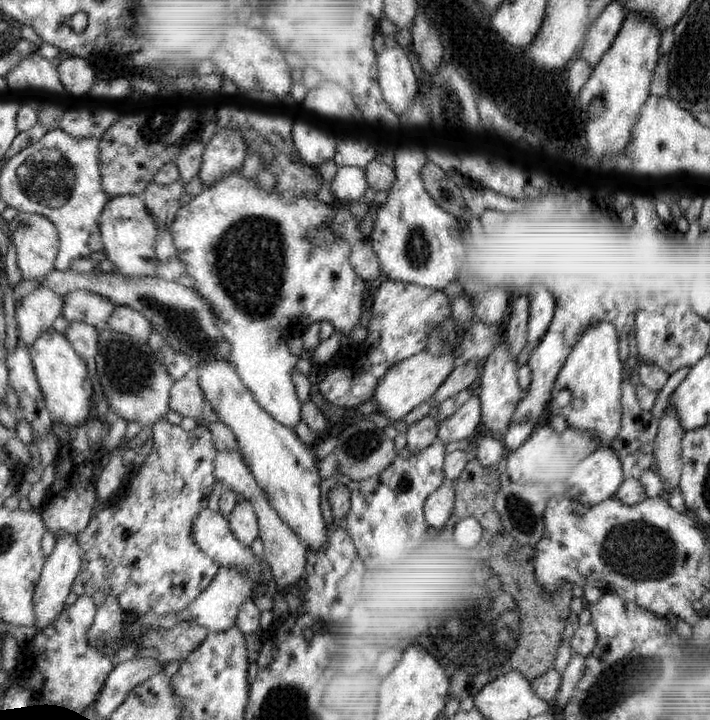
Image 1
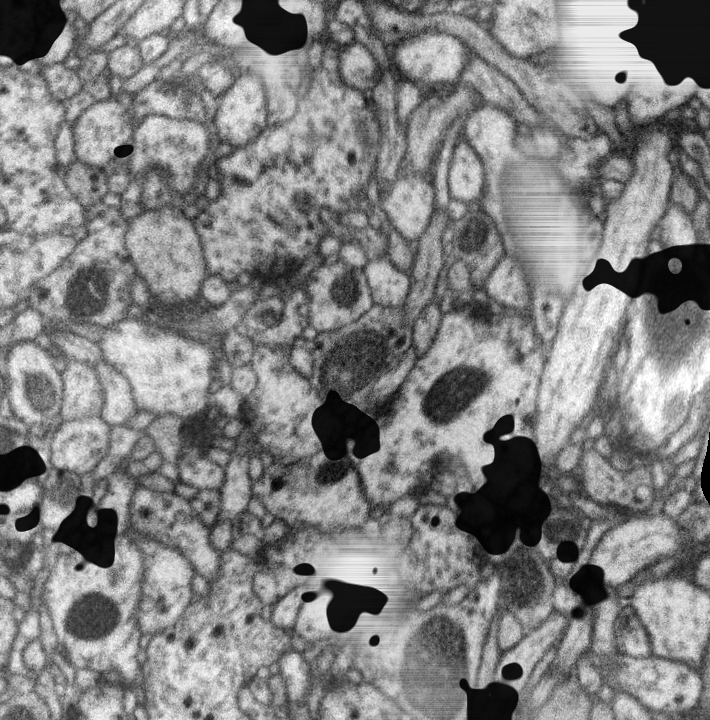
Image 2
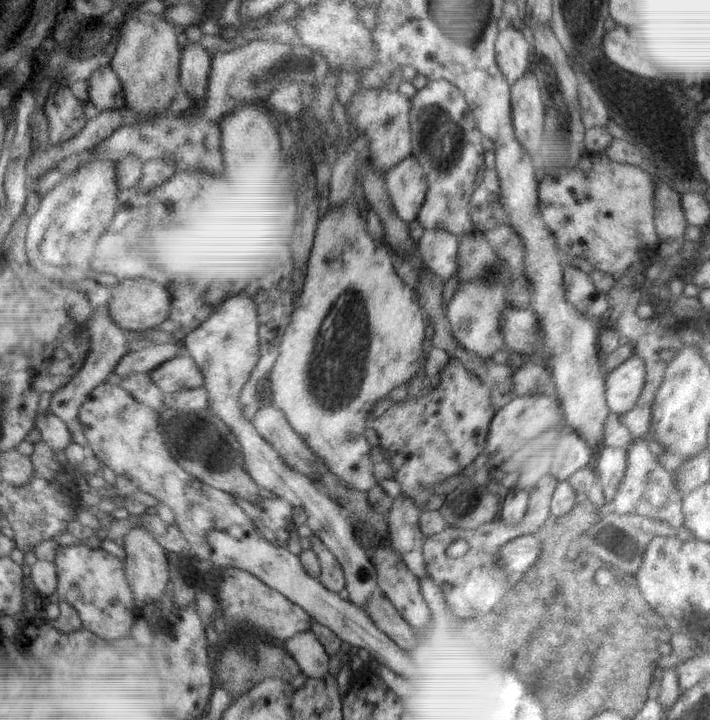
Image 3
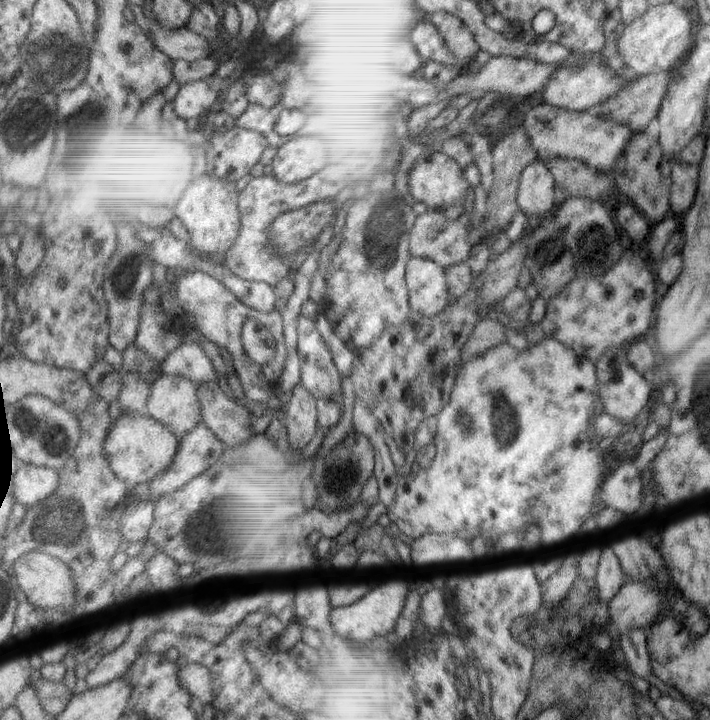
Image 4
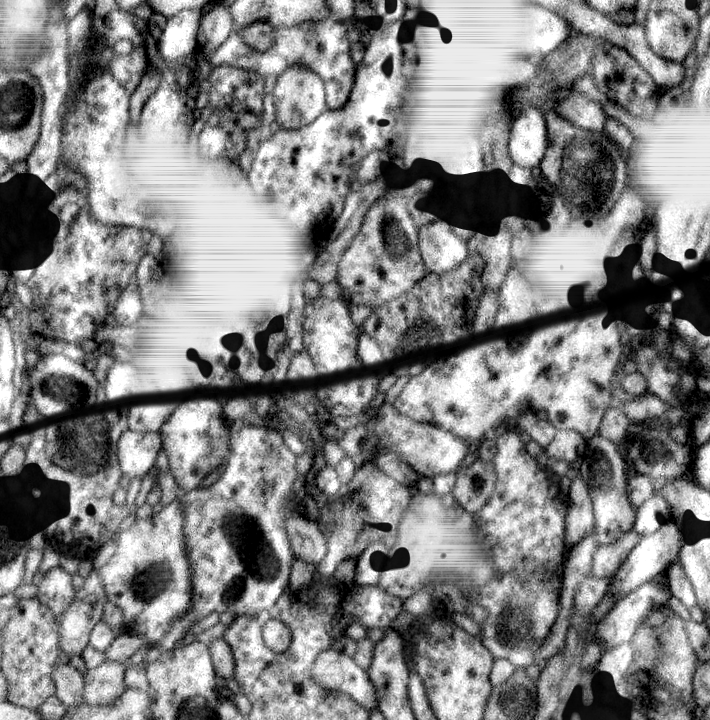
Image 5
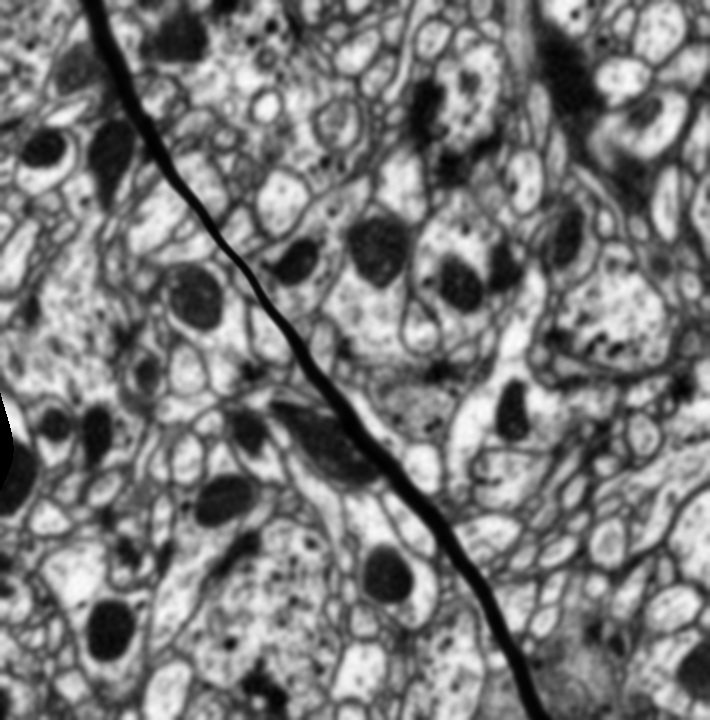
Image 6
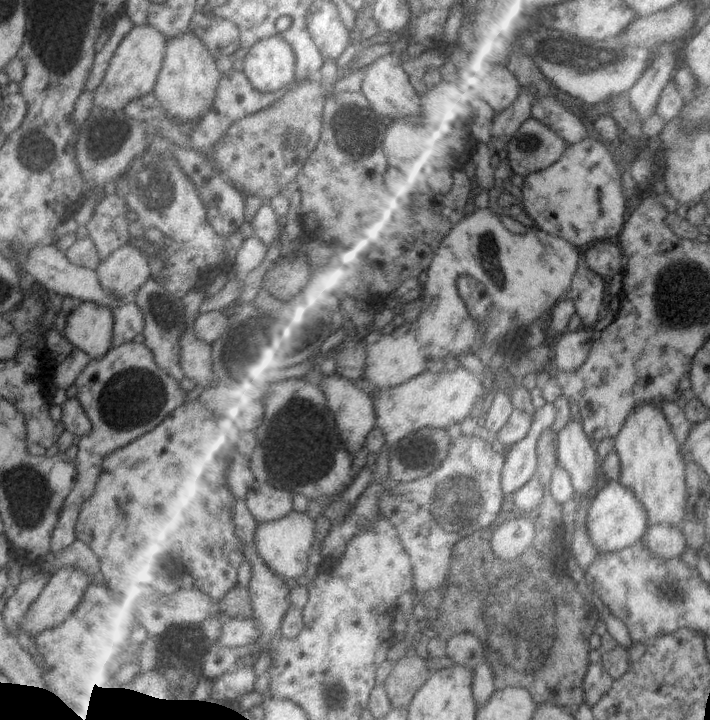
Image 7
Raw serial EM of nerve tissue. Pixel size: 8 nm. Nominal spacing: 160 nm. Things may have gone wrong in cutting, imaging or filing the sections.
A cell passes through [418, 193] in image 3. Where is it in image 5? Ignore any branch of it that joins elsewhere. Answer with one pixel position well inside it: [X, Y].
[441, 249]

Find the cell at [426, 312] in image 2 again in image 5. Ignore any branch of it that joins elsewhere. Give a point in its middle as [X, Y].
[494, 245]

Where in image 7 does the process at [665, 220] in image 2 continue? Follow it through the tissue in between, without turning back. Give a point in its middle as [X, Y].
[696, 152]

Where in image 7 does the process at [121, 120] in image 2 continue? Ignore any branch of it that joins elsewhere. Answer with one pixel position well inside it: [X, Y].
[138, 64]

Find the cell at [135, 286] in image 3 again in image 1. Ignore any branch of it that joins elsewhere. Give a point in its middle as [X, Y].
[37, 237]

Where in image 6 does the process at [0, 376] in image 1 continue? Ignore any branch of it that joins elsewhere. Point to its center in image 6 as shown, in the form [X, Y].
[105, 490]

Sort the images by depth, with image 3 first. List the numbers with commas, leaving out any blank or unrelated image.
3, 1, 6, 7, 4, 5, 2

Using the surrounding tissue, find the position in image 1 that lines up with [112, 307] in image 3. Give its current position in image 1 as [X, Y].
[21, 235]

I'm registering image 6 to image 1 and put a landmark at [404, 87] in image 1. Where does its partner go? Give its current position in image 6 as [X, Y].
[533, 167]

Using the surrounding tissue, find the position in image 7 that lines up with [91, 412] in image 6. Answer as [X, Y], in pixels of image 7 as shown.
[22, 271]

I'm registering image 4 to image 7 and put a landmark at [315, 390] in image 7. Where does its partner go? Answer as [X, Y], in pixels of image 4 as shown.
[381, 539]

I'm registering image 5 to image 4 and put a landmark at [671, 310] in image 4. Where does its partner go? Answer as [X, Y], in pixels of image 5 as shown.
[670, 217]

